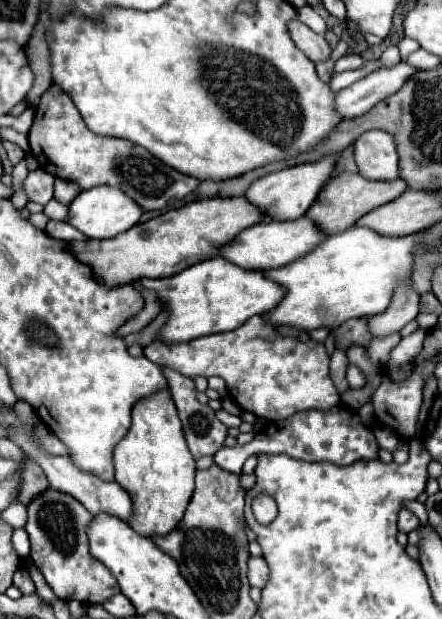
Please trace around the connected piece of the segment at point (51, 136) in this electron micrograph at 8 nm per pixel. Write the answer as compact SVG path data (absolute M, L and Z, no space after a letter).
M55 84L41 96L41 102L35 108L35 122L29 132L29 144L41 170L57 178L71 180L79 184L81 190L89 190L101 184L121 188L145 210L167 208L169 204L183 200L187 194L191 194L201 182L193 176L169 168L143 146L121 138L93 134L85 126L71 98Z

